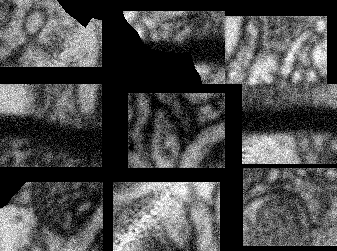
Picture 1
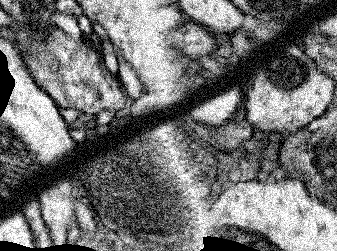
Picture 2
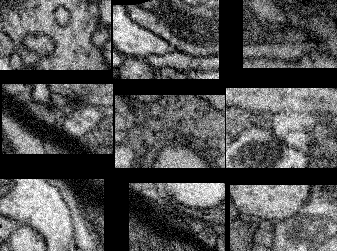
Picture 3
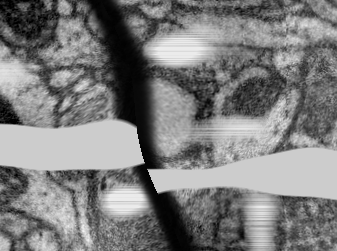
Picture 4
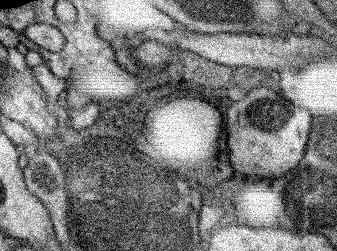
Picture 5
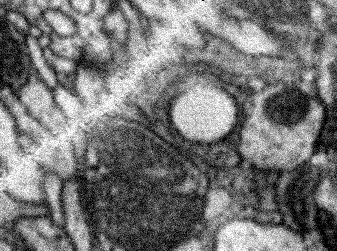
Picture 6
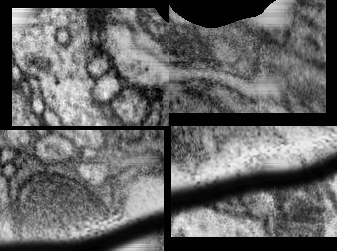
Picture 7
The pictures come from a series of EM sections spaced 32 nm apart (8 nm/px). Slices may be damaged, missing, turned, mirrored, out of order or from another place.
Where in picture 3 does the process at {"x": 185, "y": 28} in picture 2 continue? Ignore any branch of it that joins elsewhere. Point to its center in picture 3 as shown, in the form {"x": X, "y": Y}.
{"x": 136, "y": 72}

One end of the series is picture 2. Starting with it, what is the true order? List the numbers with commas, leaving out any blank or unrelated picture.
2, 7, 3, 4, 5, 6, 1

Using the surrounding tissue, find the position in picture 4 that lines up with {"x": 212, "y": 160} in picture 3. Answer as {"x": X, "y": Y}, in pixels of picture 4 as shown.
{"x": 202, "y": 98}

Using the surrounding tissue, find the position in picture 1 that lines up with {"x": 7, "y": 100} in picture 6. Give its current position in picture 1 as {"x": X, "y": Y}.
{"x": 247, "y": 40}

